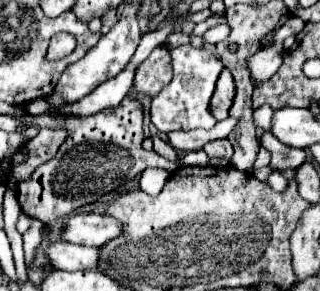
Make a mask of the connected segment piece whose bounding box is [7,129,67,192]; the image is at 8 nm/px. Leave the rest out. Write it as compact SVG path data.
M41 129L35 139L27 142L28 158L16 167L17 175L9 176L7 187L16 192L18 182L30 179L39 165L53 159L65 139L67 139L67 129Z

